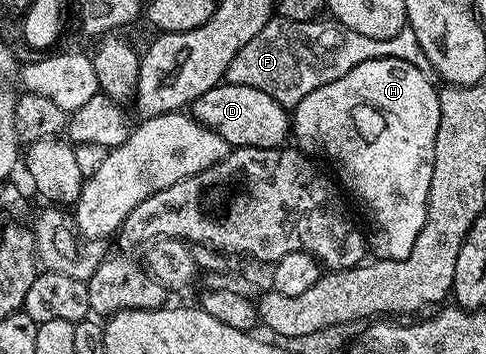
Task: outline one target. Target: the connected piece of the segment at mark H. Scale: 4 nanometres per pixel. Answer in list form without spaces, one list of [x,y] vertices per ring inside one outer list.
[[[376,58],[359,64],[359,68],[351,68],[351,72],[347,72],[347,76],[339,76],[339,80],[331,80],[331,84],[323,84],[319,88],[315,88],[315,92],[303,96],[301,103],[292,107],[291,110],[291,138],[292,141],[297,141],[294,142],[296,149],[310,156],[322,154],[333,165],[332,173],[335,175],[336,181],[340,185],[342,182],[346,192],[369,213],[369,222],[373,225],[373,231],[368,231],[367,246],[372,253],[373,250],[377,253],[374,255],[378,259],[403,260],[409,256],[411,248],[415,248],[415,236],[419,236],[419,232],[423,232],[423,224],[427,220],[427,196],[431,188],[431,172],[435,160],[435,132],[439,132],[439,90],[438,87],[433,87],[432,81],[434,82],[434,79],[426,71],[415,68],[415,64],[407,64],[407,60]]]

